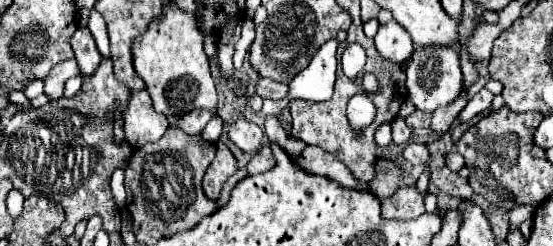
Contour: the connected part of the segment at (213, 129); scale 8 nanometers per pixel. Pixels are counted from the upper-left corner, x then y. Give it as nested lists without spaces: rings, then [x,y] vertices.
[[[213,116],[211,122],[205,126],[205,130],[203,130],[201,136],[203,136],[205,140],[209,140],[209,142],[217,142],[219,136],[223,134],[223,124],[225,124],[225,122],[223,122],[219,116]]]

